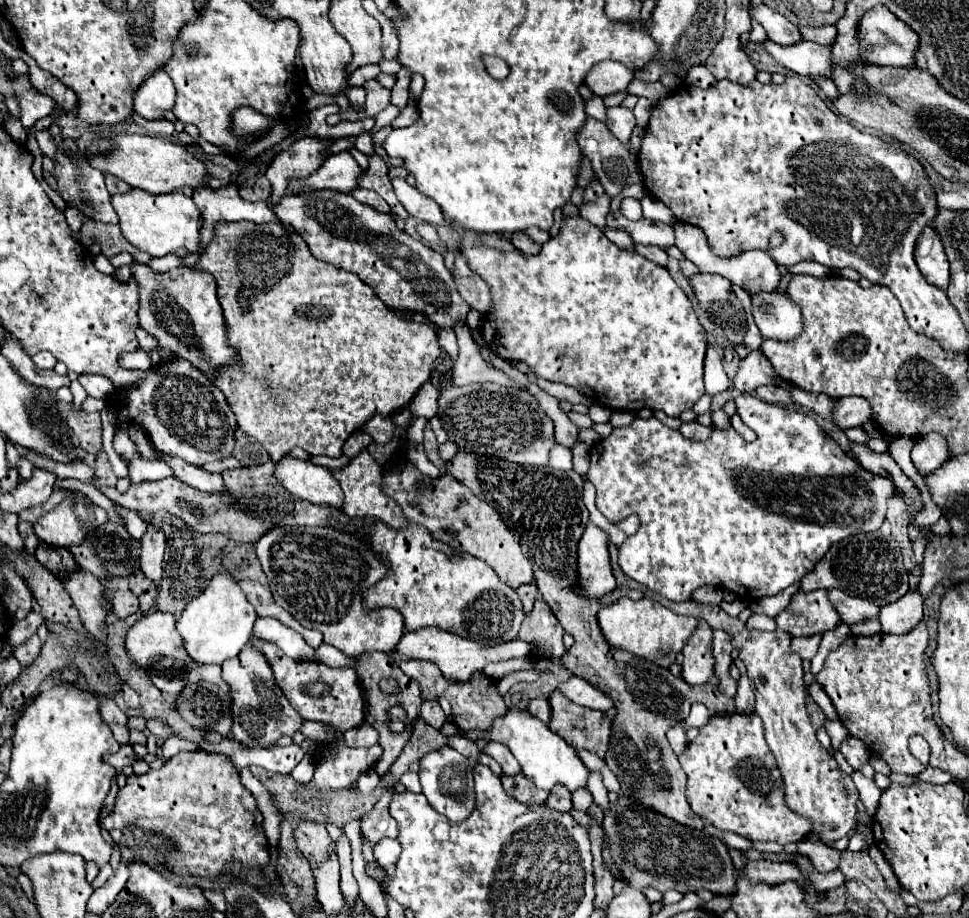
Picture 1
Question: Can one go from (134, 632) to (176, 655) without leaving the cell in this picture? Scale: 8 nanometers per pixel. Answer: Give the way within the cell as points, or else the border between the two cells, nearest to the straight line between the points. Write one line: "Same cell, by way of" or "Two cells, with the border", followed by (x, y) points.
Same cell, by way of (159, 635)

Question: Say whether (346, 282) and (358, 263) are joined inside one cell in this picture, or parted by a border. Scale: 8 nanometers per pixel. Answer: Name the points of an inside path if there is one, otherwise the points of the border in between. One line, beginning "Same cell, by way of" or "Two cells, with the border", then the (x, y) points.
Two cells, with the border (307, 243), (311, 253), (317, 259), (338, 265), (345, 271), (356, 273), (359, 279), (369, 285), (375, 292), (375, 295), (387, 307), (394, 309)

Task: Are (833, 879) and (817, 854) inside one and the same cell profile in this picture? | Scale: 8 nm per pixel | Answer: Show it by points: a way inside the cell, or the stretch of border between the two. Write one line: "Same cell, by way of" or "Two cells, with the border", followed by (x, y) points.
Two cells, with the border (800, 854), (809, 859), (814, 870), (819, 871), (819, 873), (829, 873), (829, 871), (834, 871), (838, 868)

